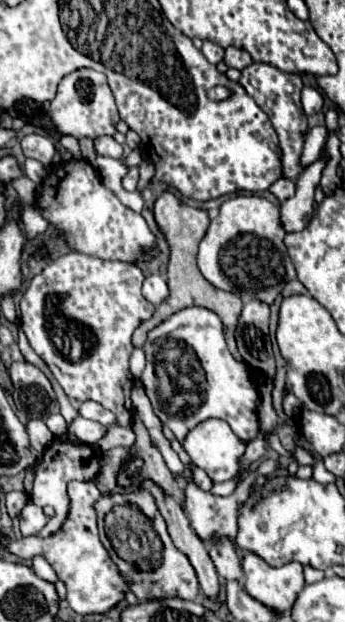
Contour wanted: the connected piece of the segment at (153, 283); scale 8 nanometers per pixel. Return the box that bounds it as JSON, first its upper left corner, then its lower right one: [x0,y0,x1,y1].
[143,275,169,305]

